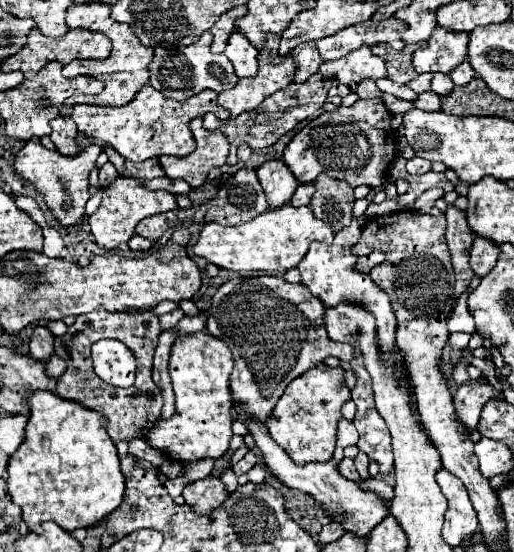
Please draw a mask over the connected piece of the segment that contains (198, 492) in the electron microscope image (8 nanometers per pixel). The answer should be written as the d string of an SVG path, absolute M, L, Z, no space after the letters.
M208 476L204 480L198 480L194 484L188 484L182 492L182 496L186 498L186 504L198 514L210 514L212 510L216 510L218 506L222 506L222 502L228 496L226 486L222 484L222 480Z

